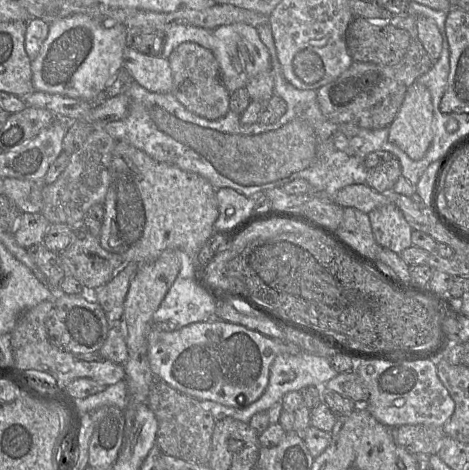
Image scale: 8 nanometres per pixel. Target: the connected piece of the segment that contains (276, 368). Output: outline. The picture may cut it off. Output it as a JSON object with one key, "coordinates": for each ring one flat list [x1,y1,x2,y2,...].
{"coordinates":[[304,351,298,354,280,354,278,355,271,368,268,386,263,395,250,406,244,409,236,409,225,406,211,400,200,400,203,409,209,411,216,421,225,417,232,417,245,423,249,423,252,416,261,411,268,411,274,404,282,401,283,396,292,391,300,392,308,386,321,387,329,380,336,377,338,373,330,366,329,359,316,356]]}

